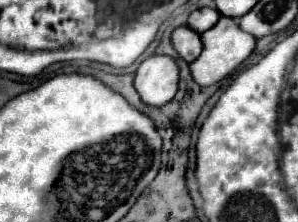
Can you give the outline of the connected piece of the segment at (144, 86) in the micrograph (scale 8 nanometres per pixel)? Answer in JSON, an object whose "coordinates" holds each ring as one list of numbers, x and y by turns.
{"coordinates":[[169,55,147,57,135,73,135,89,147,105,165,105,177,93,179,67]]}

